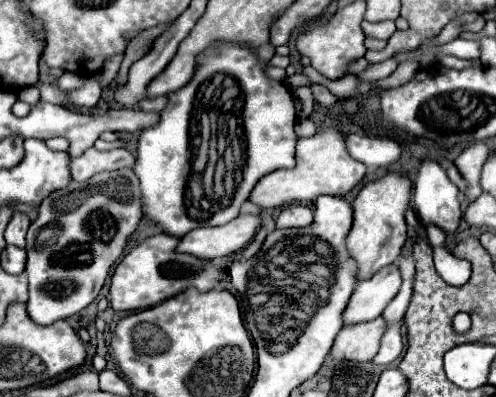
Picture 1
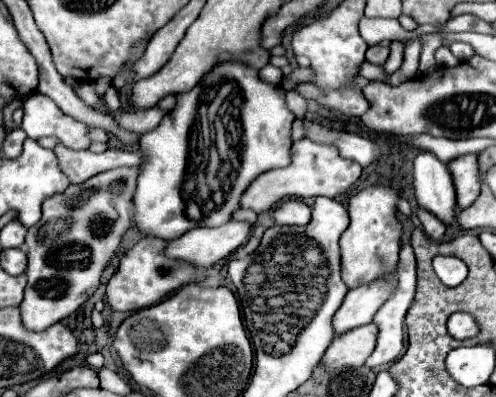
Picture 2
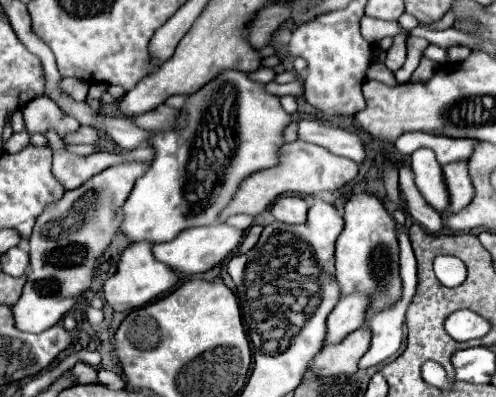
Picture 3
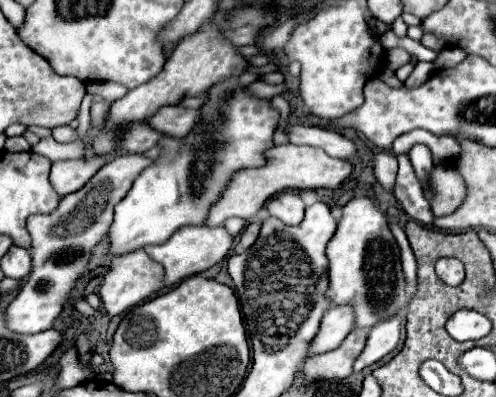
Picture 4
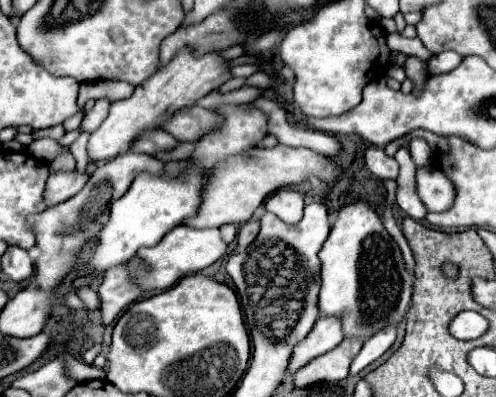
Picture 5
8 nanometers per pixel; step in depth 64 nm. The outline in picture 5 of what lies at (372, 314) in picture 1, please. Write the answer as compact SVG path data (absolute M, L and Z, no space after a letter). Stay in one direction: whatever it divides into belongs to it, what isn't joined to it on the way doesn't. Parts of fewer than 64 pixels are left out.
M330 316L318 318L310 334L294 346L292 356L288 360L288 374L294 374L304 364L308 364L308 360L314 360L316 356L326 354L328 350L336 348L340 342L342 342L340 320L332 320Z

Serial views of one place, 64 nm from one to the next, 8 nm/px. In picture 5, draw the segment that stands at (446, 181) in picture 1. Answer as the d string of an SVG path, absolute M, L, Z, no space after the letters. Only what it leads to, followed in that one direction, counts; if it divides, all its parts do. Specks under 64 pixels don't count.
M412 138L410 144L408 144L408 148L410 148L412 160L414 160L414 164L416 164L418 168L430 164L430 160L432 160L432 150L430 150L430 146L428 146L428 142L426 142L424 138Z

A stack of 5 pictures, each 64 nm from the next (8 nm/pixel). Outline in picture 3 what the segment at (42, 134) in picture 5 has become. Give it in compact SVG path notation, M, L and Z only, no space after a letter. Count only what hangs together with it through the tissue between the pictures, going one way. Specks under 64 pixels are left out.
M80 126L78 132L70 132L66 136L62 136L64 144L96 144L98 140L98 132L90 126Z

